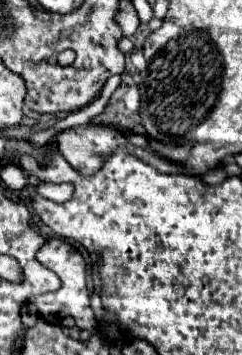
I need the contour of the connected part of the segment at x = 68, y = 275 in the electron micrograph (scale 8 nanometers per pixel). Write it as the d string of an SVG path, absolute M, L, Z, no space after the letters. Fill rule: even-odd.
M48 238L46 244L38 250L38 260L52 272L58 274L58 278L62 280L60 290L52 292L52 294L42 294L42 296L34 296L34 304L40 312L40 316L50 322L50 324L60 324L60 320L64 316L72 316L78 324L80 330L89 330L93 333L97 332L98 322L95 318L92 308L90 308L90 292L86 286L86 262L80 254L80 250L76 246L72 246L66 240L60 238Z

